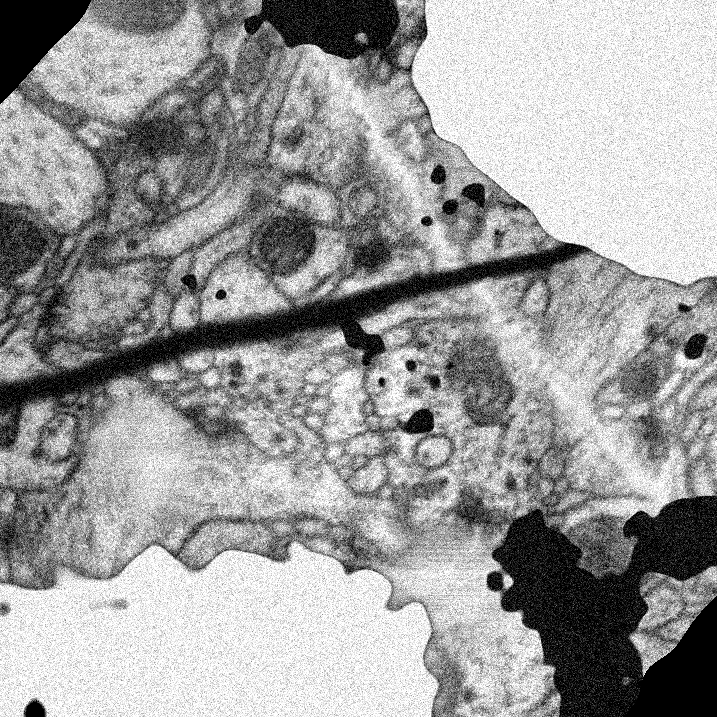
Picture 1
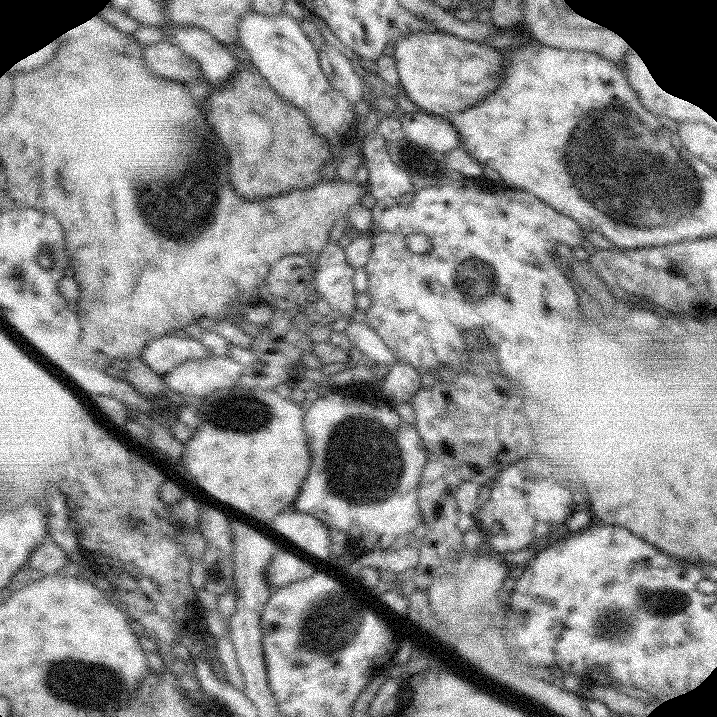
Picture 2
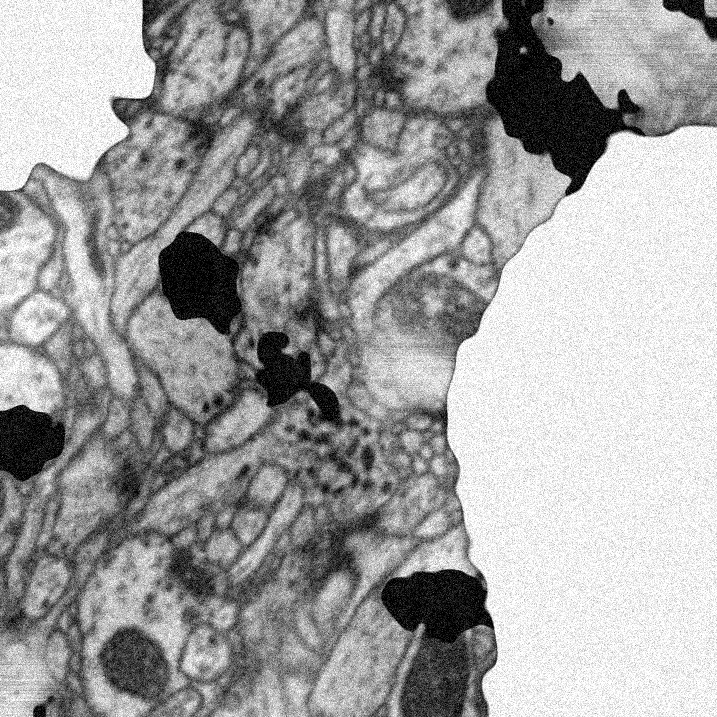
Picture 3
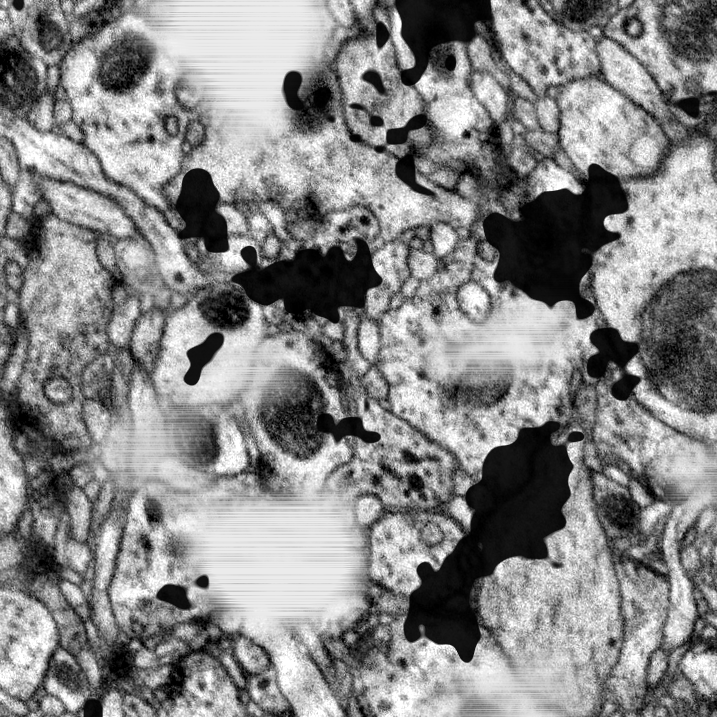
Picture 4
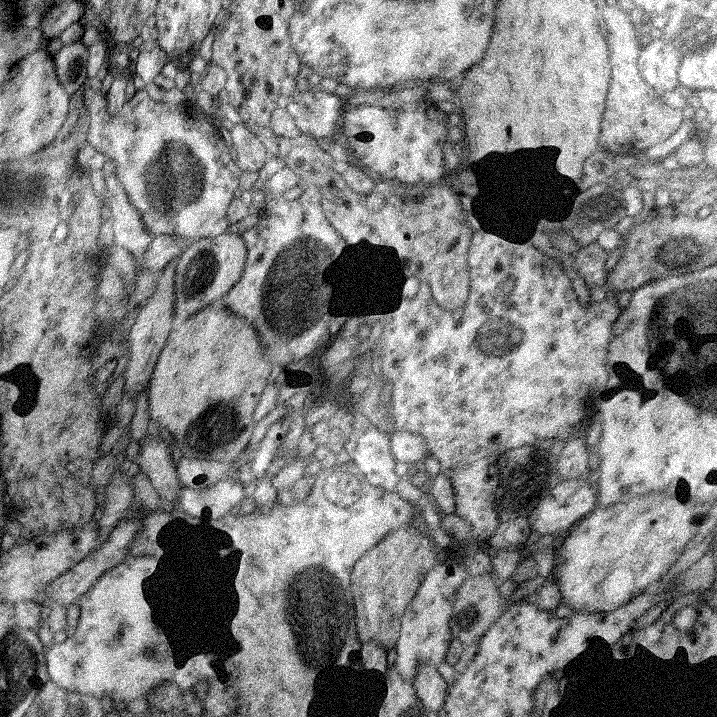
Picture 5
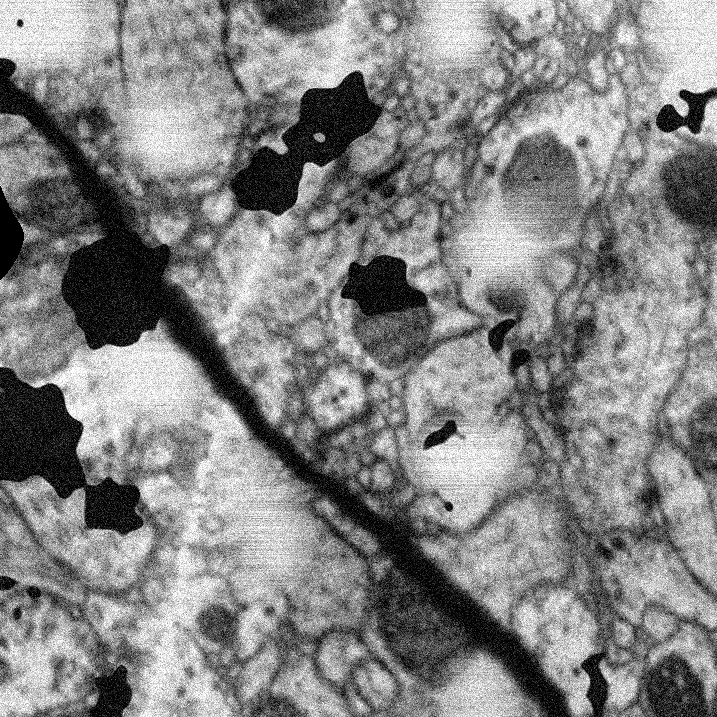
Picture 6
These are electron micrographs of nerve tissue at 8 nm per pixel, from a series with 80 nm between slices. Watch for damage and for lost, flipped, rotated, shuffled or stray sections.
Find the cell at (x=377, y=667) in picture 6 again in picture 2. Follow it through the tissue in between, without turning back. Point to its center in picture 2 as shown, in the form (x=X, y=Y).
(x=167, y=61)

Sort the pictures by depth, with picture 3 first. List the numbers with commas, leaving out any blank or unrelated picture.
3, 1, 4, 2, 5, 6

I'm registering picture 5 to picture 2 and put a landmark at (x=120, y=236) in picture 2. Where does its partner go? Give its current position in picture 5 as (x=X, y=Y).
(x=270, y=611)

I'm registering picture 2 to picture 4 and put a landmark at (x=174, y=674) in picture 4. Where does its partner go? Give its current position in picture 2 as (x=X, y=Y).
(x=394, y=716)

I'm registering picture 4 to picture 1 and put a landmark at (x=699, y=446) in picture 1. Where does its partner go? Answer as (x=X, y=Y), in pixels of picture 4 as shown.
(x=714, y=515)

